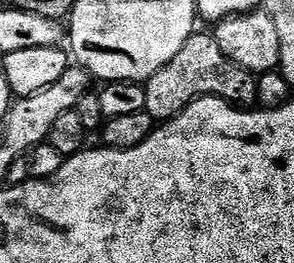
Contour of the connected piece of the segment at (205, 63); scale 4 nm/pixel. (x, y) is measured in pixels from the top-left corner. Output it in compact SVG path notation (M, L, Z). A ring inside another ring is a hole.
M196 32L189 40L185 40L185 48L169 60L146 83L145 104L147 115L154 118L156 123L168 122L177 117L190 102L198 98L223 98L232 106L251 108L256 105L257 77L250 74L241 64L233 64L221 47L217 45L214 33Z

